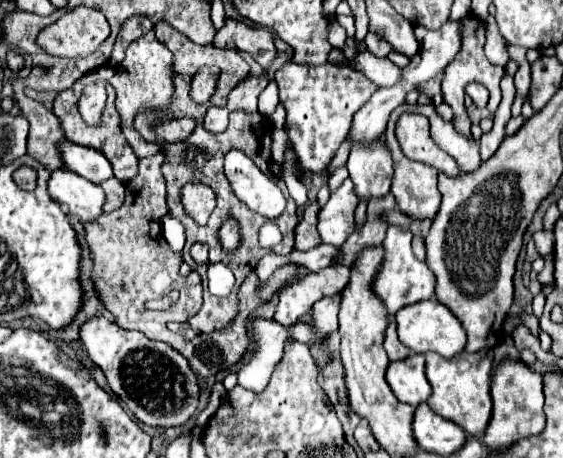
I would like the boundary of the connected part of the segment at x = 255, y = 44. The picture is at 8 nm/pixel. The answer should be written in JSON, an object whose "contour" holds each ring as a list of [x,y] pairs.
{"contour":[[[226,17],[226,29],[230,25],[230,47],[228,49],[244,49],[254,55],[254,59],[262,67],[270,67],[276,47],[272,43],[272,33],[268,29],[250,29],[242,21]]]}

